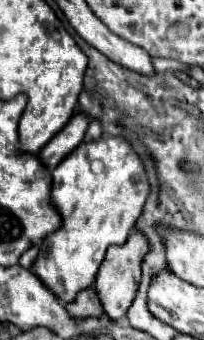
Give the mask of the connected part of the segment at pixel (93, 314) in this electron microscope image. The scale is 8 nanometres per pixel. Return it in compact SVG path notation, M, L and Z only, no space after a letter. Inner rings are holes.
M85 288L79 292L79 296L69 302L65 306L65 310L71 314L71 318L75 320L83 320L83 318L101 318L105 316L105 310L103 310L103 304L97 296L97 292L93 288Z

